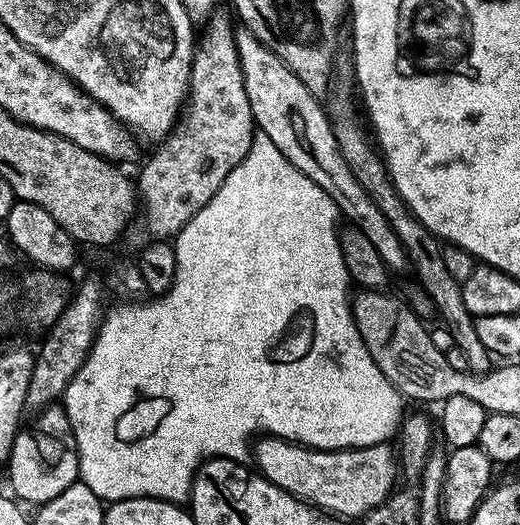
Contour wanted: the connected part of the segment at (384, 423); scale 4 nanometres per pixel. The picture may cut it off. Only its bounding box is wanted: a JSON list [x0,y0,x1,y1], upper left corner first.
[62,132,406,503]

